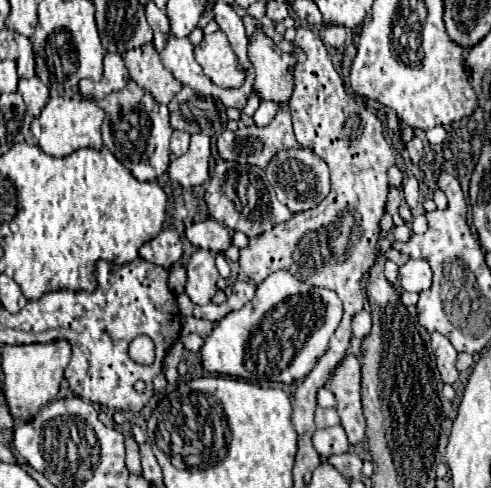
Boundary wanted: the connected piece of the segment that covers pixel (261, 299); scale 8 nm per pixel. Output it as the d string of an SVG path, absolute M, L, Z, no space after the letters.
M278 270L270 274L262 284L258 284L254 298L244 304L244 308L224 316L206 338L202 346L202 366L208 372L240 376L250 382L298 382L308 376L316 366L318 358L328 350L328 340L336 332L342 318L342 302L336 292L328 288L316 288L302 282L288 270Z

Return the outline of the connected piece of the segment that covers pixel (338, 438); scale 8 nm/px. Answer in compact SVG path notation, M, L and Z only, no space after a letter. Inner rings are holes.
M332 426L332 428L324 428L324 430L316 430L312 436L314 448L318 450L318 454L322 458L328 458L332 454L342 454L348 452L350 444L346 440L346 432L342 426Z

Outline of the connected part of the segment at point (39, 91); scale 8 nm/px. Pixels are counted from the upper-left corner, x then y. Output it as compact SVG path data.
M28 78L28 80L20 80L18 82L18 92L24 96L30 112L34 116L38 116L38 112L44 108L44 104L48 102L48 86L38 78Z

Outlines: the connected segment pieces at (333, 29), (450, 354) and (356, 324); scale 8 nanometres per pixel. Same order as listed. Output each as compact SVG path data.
M328 26L328 28L322 28L320 32L322 36L322 42L334 50L342 48L344 46L344 40L346 40L346 30L340 28L340 26Z
M434 332L430 336L436 365L438 370L440 370L440 374L442 374L442 380L446 384L454 384L458 380L458 370L454 366L454 362L456 362L456 350L452 348L452 344L442 334Z
M362 310L354 316L352 320L352 334L358 336L358 338L364 338L368 332L370 332L370 326L372 326L372 320L370 320L370 312Z

